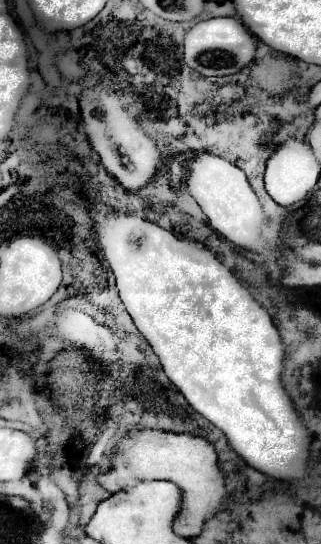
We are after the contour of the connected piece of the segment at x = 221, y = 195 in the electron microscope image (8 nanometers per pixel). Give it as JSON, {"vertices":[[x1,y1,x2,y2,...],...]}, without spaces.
{"vertices":[[196,153,188,163,188,193,196,199,200,209,206,213,210,227,218,231,228,241,258,251,264,247,262,241,262,225,268,223,266,213,260,207,256,193,252,191,242,169,232,165,230,161,212,155,212,153]]}

